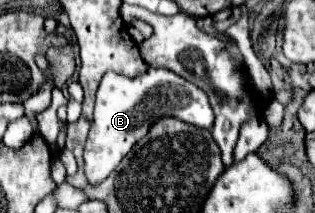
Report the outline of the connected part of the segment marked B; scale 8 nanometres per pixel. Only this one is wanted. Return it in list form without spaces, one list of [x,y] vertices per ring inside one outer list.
[[[150,67],[146,73],[134,79],[112,71],[106,73],[96,93],[94,121],[84,147],[84,169],[88,181],[98,185],[110,173],[114,173],[136,141],[142,139],[162,117],[174,117],[202,129],[210,129],[214,123],[214,113],[206,93],[202,93],[202,89],[198,89],[194,83],[178,77],[176,73],[170,73],[168,69]]]

